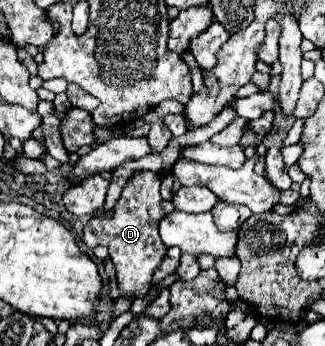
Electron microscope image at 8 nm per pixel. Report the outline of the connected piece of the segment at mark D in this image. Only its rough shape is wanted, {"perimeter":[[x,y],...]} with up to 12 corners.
{"perimeter":[[134,172],[114,216],[82,230],[108,248],[118,290],[136,300],[168,250],[158,236],[162,178]]}

